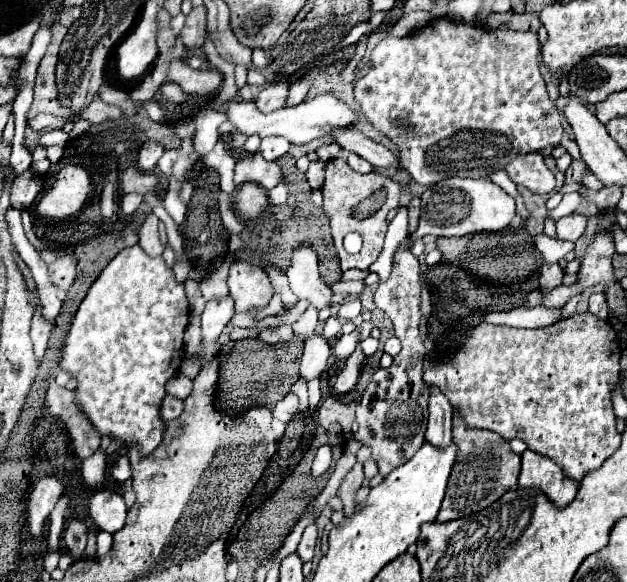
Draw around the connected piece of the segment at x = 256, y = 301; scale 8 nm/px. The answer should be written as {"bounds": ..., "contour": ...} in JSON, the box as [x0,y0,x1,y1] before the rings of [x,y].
{"bounds":[228,261,272,311],"contour":[[[236,261],[230,265],[228,287],[236,301],[236,311],[262,309],[272,299],[272,283],[266,271],[248,261]]]}

